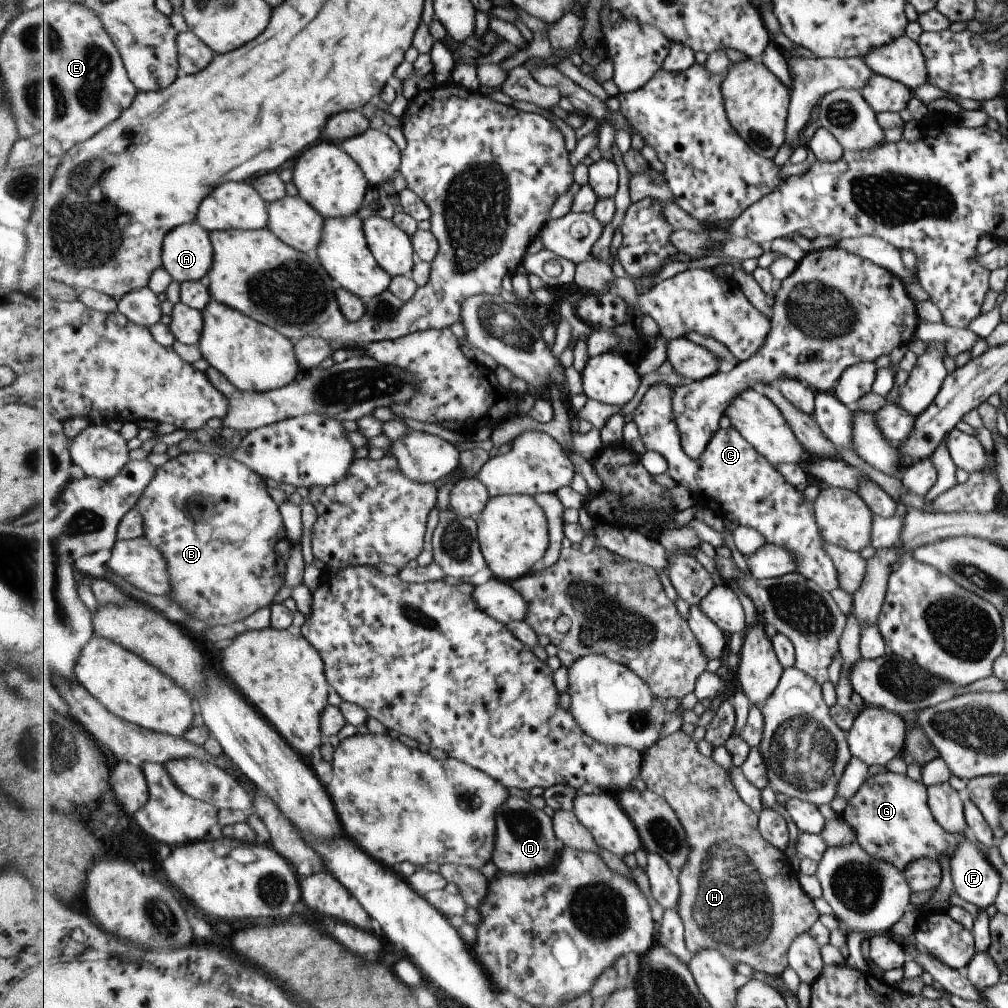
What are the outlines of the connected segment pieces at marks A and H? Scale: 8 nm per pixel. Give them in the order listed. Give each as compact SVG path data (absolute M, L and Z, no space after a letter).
M197 222L175 228L164 241L164 268L179 284L207 280L215 260L212 234Z
M682 729L647 751L643 764L642 780L675 809L691 846L689 860L678 874L681 900L677 912L684 925L686 948L693 956L702 950L720 950L733 964L743 962L771 976L780 975L790 967L787 954L792 943L817 920L813 902L801 892L799 872L793 870L788 855L765 840L760 831L760 815L741 798L727 770L704 756L699 742Z

